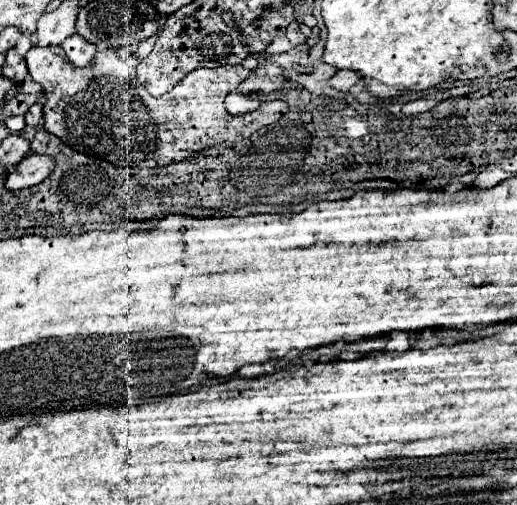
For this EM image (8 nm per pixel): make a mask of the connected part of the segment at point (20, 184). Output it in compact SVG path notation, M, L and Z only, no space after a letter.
M28 153L16 165L16 169L6 177L6 189L16 191L16 189L38 185L38 183L42 183L52 173L54 165L56 165L56 159L52 159L50 155Z

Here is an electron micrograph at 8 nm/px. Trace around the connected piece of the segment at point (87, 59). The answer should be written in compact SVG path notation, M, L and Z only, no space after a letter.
M68 37L62 43L62 49L76 67L90 65L96 55L96 47L92 47L92 43L88 43L84 37Z

